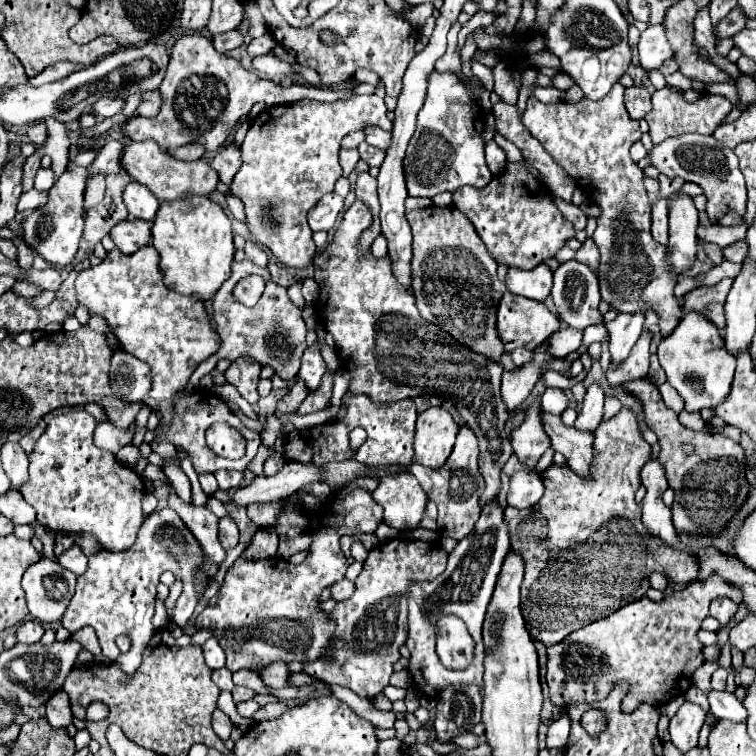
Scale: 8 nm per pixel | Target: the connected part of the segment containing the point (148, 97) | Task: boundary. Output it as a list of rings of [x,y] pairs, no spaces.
[[[158,90],[144,92],[142,94],[142,102],[136,108],[136,114],[138,116],[154,116],[154,112],[158,112],[160,106],[162,106],[162,98],[160,98]]]

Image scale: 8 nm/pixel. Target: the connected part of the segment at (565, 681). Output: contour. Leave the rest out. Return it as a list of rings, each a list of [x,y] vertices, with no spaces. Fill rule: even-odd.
[[[708,576],[700,582],[690,582],[686,590],[674,592],[666,596],[662,602],[652,602],[646,596],[636,600],[634,604],[628,604],[620,608],[618,612],[610,614],[608,618],[602,618],[586,628],[580,628],[566,636],[562,642],[548,646],[548,688],[550,688],[550,700],[554,706],[566,712],[570,704],[584,704],[584,702],[596,702],[604,700],[616,682],[628,684],[628,694],[622,698],[622,712],[630,714],[640,704],[652,704],[662,706],[670,702],[672,698],[684,694],[692,686],[692,676],[700,664],[704,664],[704,644],[698,638],[698,630],[702,620],[708,616],[708,606],[716,598],[730,598],[732,602],[742,602],[742,590],[734,588],[728,580],[722,580],[720,576]]]

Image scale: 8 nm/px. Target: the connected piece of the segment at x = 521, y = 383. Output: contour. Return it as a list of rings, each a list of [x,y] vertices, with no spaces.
[[[542,344],[534,350],[534,360],[532,362],[528,362],[526,366],[522,366],[516,372],[504,372],[502,374],[500,392],[502,392],[502,400],[508,408],[508,412],[516,410],[518,406],[522,406],[526,402],[534,384],[540,378],[540,368],[548,362],[552,362],[552,358],[546,354],[546,344]]]

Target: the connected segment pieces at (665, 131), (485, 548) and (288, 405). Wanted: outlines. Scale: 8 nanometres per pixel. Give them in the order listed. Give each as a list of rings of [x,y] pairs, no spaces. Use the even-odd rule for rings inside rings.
[[[662,88],[662,90],[656,90],[652,94],[652,112],[646,114],[646,122],[650,126],[650,136],[652,136],[652,142],[654,144],[660,144],[662,140],[666,138],[672,138],[672,136],[680,136],[680,134],[688,134],[688,132],[698,132],[698,134],[712,134],[720,124],[722,120],[728,116],[728,112],[732,110],[732,104],[724,98],[724,96],[712,96],[712,94],[706,94],[704,98],[688,104],[682,94],[670,90],[670,88]]]
[[[490,502],[484,506],[474,532],[460,540],[454,550],[448,554],[446,570],[434,580],[412,582],[408,592],[408,610],[410,610],[410,634],[408,634],[408,650],[410,650],[410,672],[414,682],[418,684],[418,692],[426,696],[436,696],[440,690],[450,684],[478,684],[482,686],[484,674],[484,646],[482,646],[482,622],[486,614],[486,606],[492,598],[496,578],[500,574],[502,562],[510,552],[510,536],[508,526],[504,522],[504,510],[498,502]],[[440,614],[456,614],[464,620],[470,636],[474,638],[474,660],[462,670],[448,670],[440,662],[436,654],[436,636],[430,618],[438,618]]]
[[[300,378],[291,389],[290,392],[286,392],[286,394],[278,400],[276,412],[280,412],[280,414],[292,414],[294,408],[298,408],[304,398],[309,394],[308,389],[304,386],[304,383]]]

